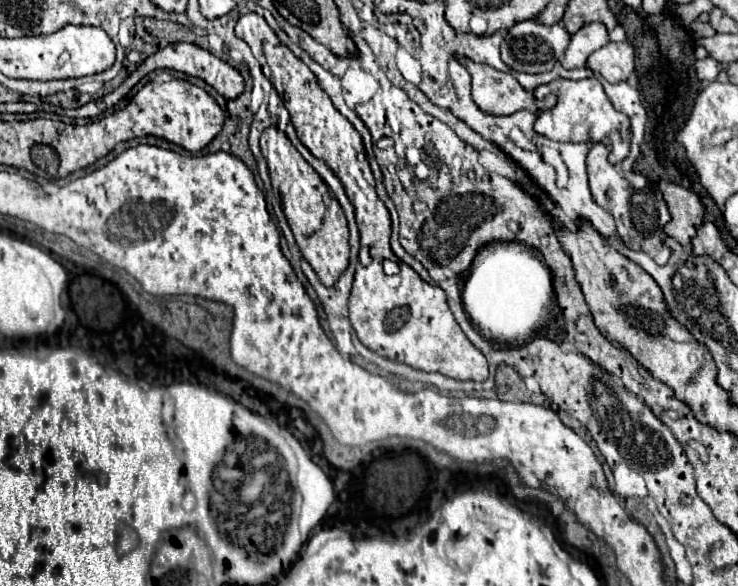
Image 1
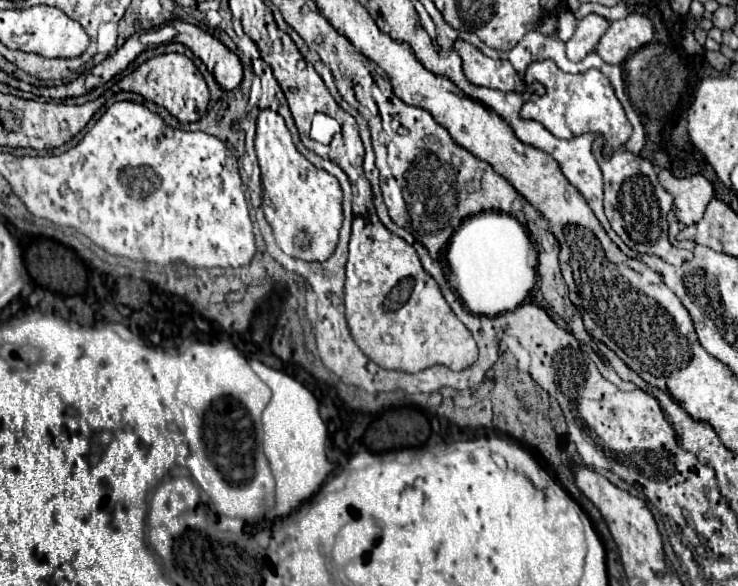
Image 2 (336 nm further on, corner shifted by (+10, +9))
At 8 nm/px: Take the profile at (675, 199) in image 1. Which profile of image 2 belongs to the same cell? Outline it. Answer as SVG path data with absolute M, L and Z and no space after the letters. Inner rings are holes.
M662 169L658 173L658 179L660 179L660 185L674 197L672 209L674 209L678 221L684 225L698 223L704 215L706 205L714 197L712 183L700 173L692 175L692 177L678 179L666 169Z

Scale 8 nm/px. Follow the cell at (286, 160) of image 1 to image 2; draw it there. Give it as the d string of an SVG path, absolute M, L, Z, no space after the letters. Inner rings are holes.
M264 109L256 121L256 155L262 169L262 209L270 223L280 249L296 259L324 261L338 243L338 231L342 225L342 191L336 177L324 169L314 167L292 143L290 131L284 119Z

